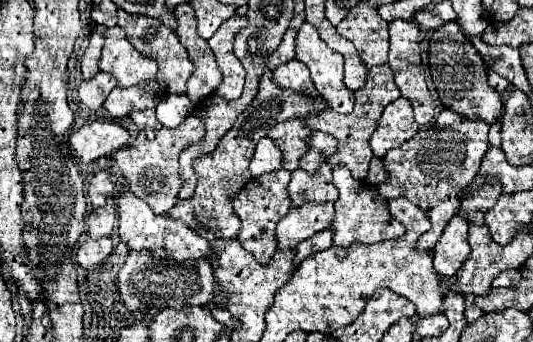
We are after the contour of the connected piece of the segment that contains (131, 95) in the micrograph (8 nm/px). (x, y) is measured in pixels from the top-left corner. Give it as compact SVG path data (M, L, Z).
M151 80L149 84L137 84L133 88L113 88L103 106L113 118L123 118L131 110L153 110L163 97L164 92L159 82Z

